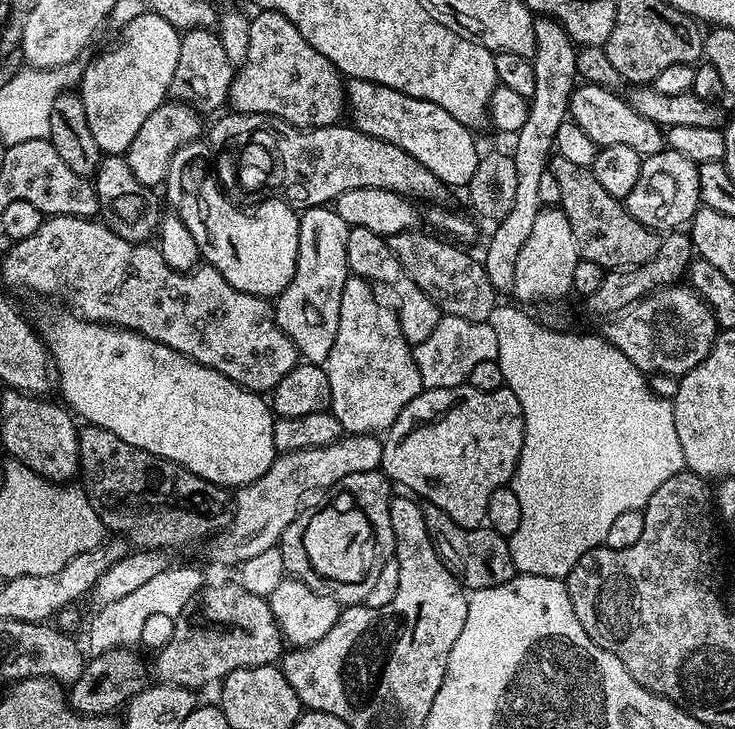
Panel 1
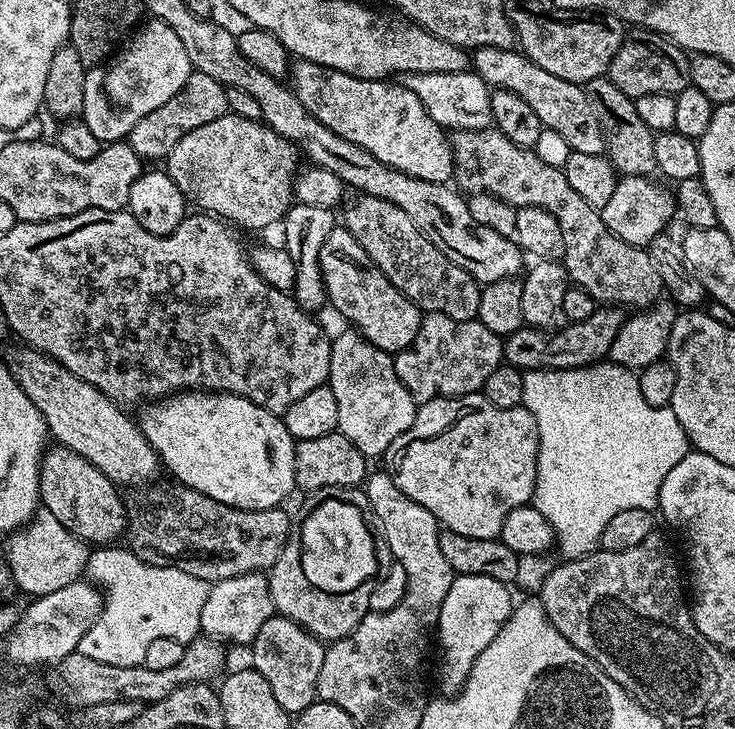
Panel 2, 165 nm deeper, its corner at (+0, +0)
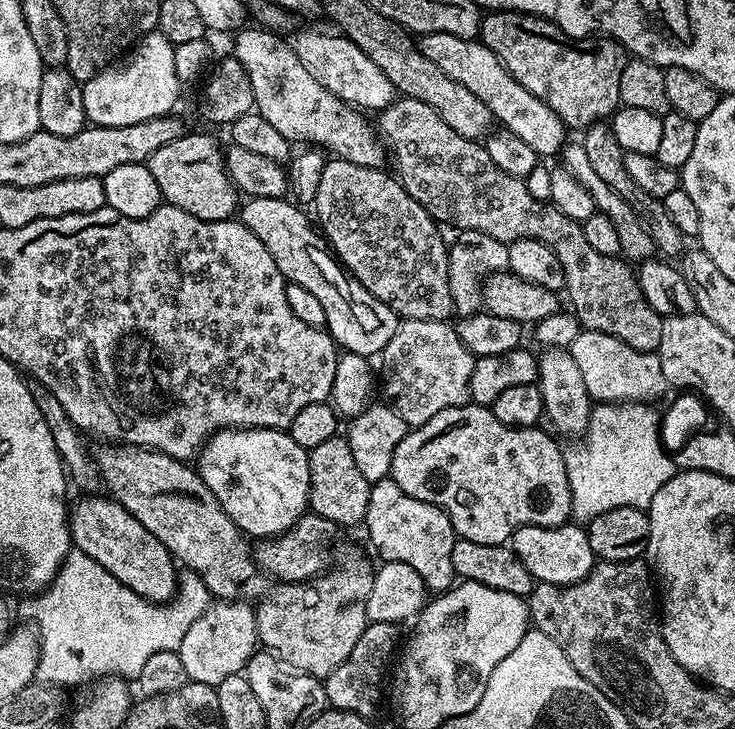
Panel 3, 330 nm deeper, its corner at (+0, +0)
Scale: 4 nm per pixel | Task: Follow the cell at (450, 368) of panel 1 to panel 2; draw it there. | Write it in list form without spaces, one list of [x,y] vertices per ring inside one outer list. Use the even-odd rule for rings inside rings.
[[[427,312],[421,317],[414,342],[397,353],[394,362],[395,373],[417,403],[440,396],[465,396],[466,393],[481,391],[491,371],[503,363],[503,339],[475,318],[458,320]]]

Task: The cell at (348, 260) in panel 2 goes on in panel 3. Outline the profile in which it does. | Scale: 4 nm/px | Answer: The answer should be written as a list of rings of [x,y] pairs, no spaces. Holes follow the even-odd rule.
[[[253,196],[239,205],[238,219],[246,226],[246,230],[250,230],[250,234],[254,234],[254,238],[258,238],[258,242],[262,242],[262,246],[266,246],[266,250],[270,250],[270,258],[274,258],[274,266],[278,266],[278,270],[284,275],[287,283],[302,286],[302,290],[310,290],[310,294],[318,298],[318,303],[322,305],[322,310],[326,313],[326,331],[345,353],[367,358],[379,357],[390,342],[390,338],[394,337],[398,325],[396,312],[390,310],[386,302],[378,302],[378,298],[371,296],[358,281],[352,279],[344,265],[326,247],[326,241],[314,227],[309,213],[307,216],[304,212],[307,211],[288,198]]]

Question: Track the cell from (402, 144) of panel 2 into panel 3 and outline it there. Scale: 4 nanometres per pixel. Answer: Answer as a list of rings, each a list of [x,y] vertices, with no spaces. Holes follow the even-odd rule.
[[[244,26],[235,33],[237,36],[236,52],[234,52],[234,59],[242,62],[246,74],[250,78],[250,86],[254,90],[256,99],[255,111],[259,112],[262,118],[266,118],[266,122],[270,122],[270,126],[274,126],[274,130],[278,130],[278,134],[282,134],[289,142],[308,140],[304,142],[319,146],[329,153],[332,151],[333,157],[346,162],[354,162],[358,166],[380,168],[384,158],[386,159],[386,147],[377,136],[377,129],[374,127],[373,121],[371,119],[368,121],[369,117],[361,109],[353,108],[346,101],[339,100],[337,96],[330,94],[330,90],[326,90],[326,86],[322,86],[322,82],[318,82],[318,78],[314,78],[314,74],[310,74],[310,70],[306,70],[306,66],[302,66],[291,43],[280,37],[283,35],[264,26],[255,27],[246,28]]]

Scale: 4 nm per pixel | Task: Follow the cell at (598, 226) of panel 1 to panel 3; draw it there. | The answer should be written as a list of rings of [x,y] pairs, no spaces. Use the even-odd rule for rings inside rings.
[[[408,97],[393,99],[392,104],[377,115],[376,129],[389,155],[394,155],[396,172],[402,185],[380,168],[358,166],[339,158],[329,159],[322,170],[322,179],[318,181],[314,220],[336,259],[344,265],[352,279],[358,281],[371,296],[378,298],[378,302],[386,302],[386,306],[390,306],[397,317],[405,320],[447,321],[454,312],[450,278],[447,277],[449,245],[446,242],[444,244],[443,238],[436,232],[423,232],[420,228],[404,232],[405,189],[412,199],[432,212],[436,219],[452,222],[456,228],[480,231],[505,242],[537,240],[550,246],[558,262],[562,262],[564,288],[572,303],[571,311],[585,329],[613,335],[634,350],[656,352],[659,349],[664,317],[656,313],[643,296],[637,273],[620,256],[598,254],[598,250],[592,249],[590,242],[586,242],[583,227],[577,221],[566,218],[566,214],[559,212],[551,202],[534,199],[526,190],[521,177],[498,170],[485,145],[462,138],[430,106]]]

